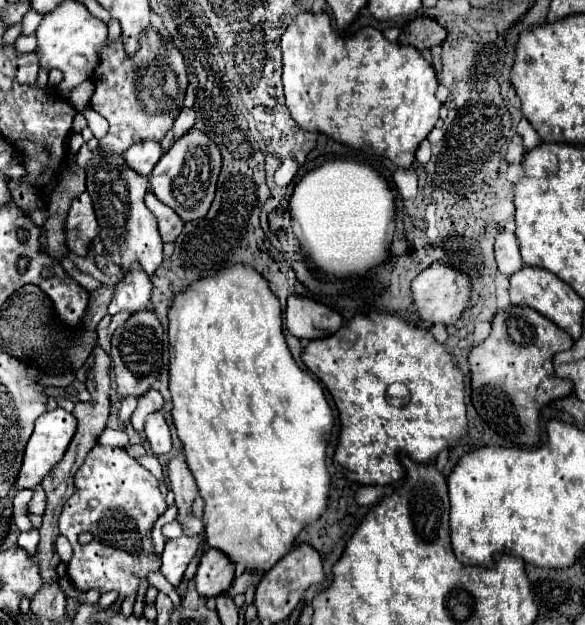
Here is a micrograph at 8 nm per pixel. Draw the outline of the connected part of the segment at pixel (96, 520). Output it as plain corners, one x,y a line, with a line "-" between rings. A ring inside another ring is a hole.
95,445
79,471
75,473
75,493
67,499
63,505
61,517
59,517
59,531
65,535
73,547
73,559
69,563
69,579
81,589
99,589
101,593
107,591
119,591
119,599
133,597
139,589
141,579
149,575
149,571
157,571
161,561
153,553
153,541
151,541
151,529
153,523
165,513
167,503
165,495
159,491
159,481
143,467
139,465
125,449
107,447
107,445
-
89,531
93,539
87,545
81,545
77,541
79,533

